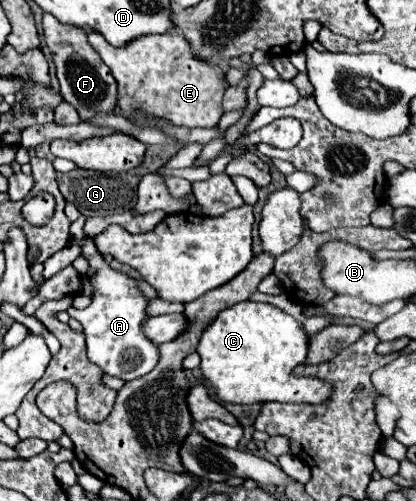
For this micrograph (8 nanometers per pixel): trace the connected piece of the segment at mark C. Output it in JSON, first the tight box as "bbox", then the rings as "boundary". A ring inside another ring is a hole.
{"bbox":[198,301,330,403],"boundary":[[[242,301],[220,311],[218,317],[202,331],[198,343],[198,355],[202,359],[200,371],[202,377],[214,385],[218,397],[226,403],[266,403],[272,399],[282,403],[322,403],[330,395],[330,383],[314,377],[296,377],[292,373],[296,365],[304,363],[306,347],[308,337],[294,317],[270,303]]]}

